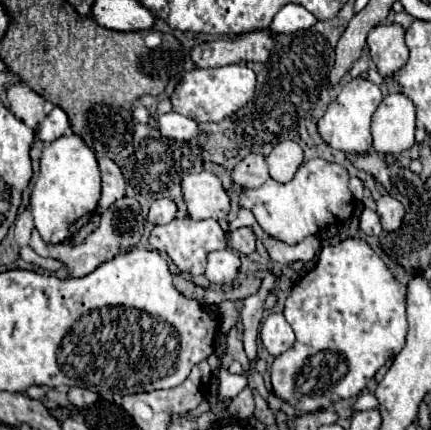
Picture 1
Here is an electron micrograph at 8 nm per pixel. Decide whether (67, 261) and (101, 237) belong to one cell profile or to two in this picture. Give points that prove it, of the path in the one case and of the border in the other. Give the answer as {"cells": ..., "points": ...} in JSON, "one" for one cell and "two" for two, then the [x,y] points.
{"cells":"one","points":[[86,248]]}

